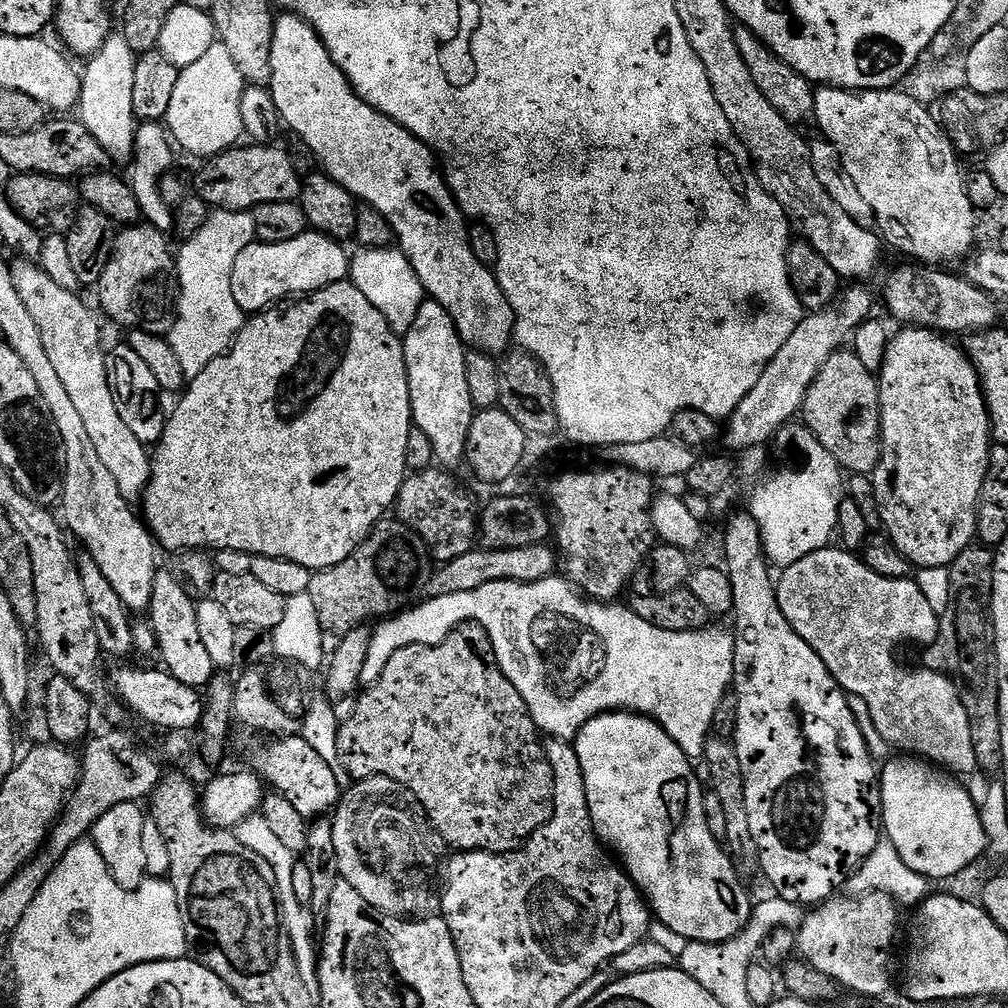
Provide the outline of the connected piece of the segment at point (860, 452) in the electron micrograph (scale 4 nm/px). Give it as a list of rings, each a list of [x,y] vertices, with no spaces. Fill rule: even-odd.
[[[851,350],[836,352],[826,362],[826,366],[822,366],[818,378],[814,378],[804,399],[802,420],[814,434],[814,438],[818,438],[818,442],[826,446],[830,454],[834,454],[834,458],[845,473],[871,474],[880,461],[880,381],[877,373],[866,370],[866,365],[856,357],[855,352]]]

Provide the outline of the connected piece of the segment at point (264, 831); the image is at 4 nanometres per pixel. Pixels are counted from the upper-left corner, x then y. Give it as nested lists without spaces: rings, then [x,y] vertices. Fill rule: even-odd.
[[[257,814],[246,818],[237,828],[235,828],[236,840],[246,846],[246,850],[254,850],[266,862],[270,862],[270,870],[274,870],[276,887],[278,889],[278,903],[282,913],[282,928],[286,933],[287,943],[292,946],[294,962],[298,966],[298,974],[302,974],[302,982],[310,989],[319,989],[318,974],[316,966],[318,963],[318,944],[314,939],[312,941],[312,920],[313,913],[305,905],[294,898],[294,866],[298,863],[297,853],[286,850],[286,846],[270,830],[270,822],[266,822],[263,814]]]

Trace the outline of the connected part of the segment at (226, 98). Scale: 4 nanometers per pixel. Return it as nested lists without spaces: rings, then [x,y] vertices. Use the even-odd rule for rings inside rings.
[[[219,42],[212,44],[210,50],[198,58],[198,62],[180,69],[178,86],[174,86],[166,117],[171,139],[179,147],[181,144],[190,155],[199,158],[211,158],[239,145],[240,136],[245,135],[242,122],[242,94],[245,87],[242,74],[238,74],[238,66],[234,66],[226,46]]]

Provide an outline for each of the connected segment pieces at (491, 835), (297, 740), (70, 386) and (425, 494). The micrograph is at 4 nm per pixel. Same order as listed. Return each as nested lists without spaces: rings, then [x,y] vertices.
[[[460,624],[440,644],[411,644],[398,650],[386,662],[386,670],[378,678],[378,682],[367,685],[359,693],[360,701],[356,709],[345,719],[340,726],[338,734],[339,767],[345,768],[352,775],[353,781],[365,780],[371,776],[385,776],[398,782],[403,788],[411,792],[417,805],[428,815],[430,823],[436,827],[436,832],[452,847],[452,850],[462,852],[515,852],[529,840],[552,816],[552,803],[554,802],[554,774],[551,772],[550,762],[547,760],[547,750],[542,733],[532,721],[530,710],[514,690],[510,678],[502,674],[498,666],[498,658],[494,654],[494,646],[481,624]]]
[[[303,735],[281,736],[267,741],[265,748],[260,748],[252,756],[251,771],[255,772],[275,795],[286,798],[306,818],[319,818],[331,813],[339,804],[342,795],[340,780],[336,777],[337,769],[321,758],[304,740]]]
[[[24,258],[17,261],[17,264],[11,265],[14,286],[38,325],[42,346],[46,348],[46,355],[54,365],[58,378],[65,384],[70,399],[78,409],[94,451],[98,453],[98,458],[102,458],[106,470],[110,470],[118,490],[122,490],[122,498],[130,502],[139,501],[152,473],[152,458],[146,445],[134,438],[126,422],[122,422],[122,414],[118,414],[118,402],[114,402],[108,381],[106,348],[100,345],[100,324],[95,314],[79,300],[81,297],[77,293],[62,290],[58,282],[53,282],[39,263]]]
[[[436,466],[413,471],[405,475],[394,505],[395,515],[416,533],[427,555],[429,552],[436,562],[462,558],[478,544],[478,508],[452,476]]]

